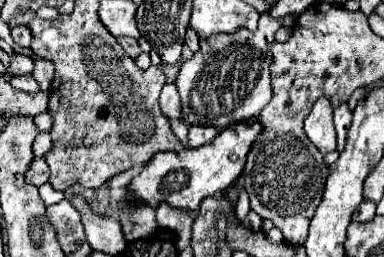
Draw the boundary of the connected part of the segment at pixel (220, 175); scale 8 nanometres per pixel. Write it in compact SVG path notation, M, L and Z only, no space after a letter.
M254 119L252 123L240 121L228 129L222 129L214 137L214 141L210 141L202 147L196 147L196 149L184 147L178 153L172 151L172 153L154 155L150 165L146 165L142 169L142 173L130 181L128 191L130 193L134 191L138 195L138 199L142 199L144 203L150 203L152 207L166 201L168 205L178 207L178 209L198 211L202 199L206 199L210 195L220 195L236 183L236 179L240 177L240 173L244 169L248 149L252 147L252 143L260 135L260 131L262 131L262 125L258 119Z

